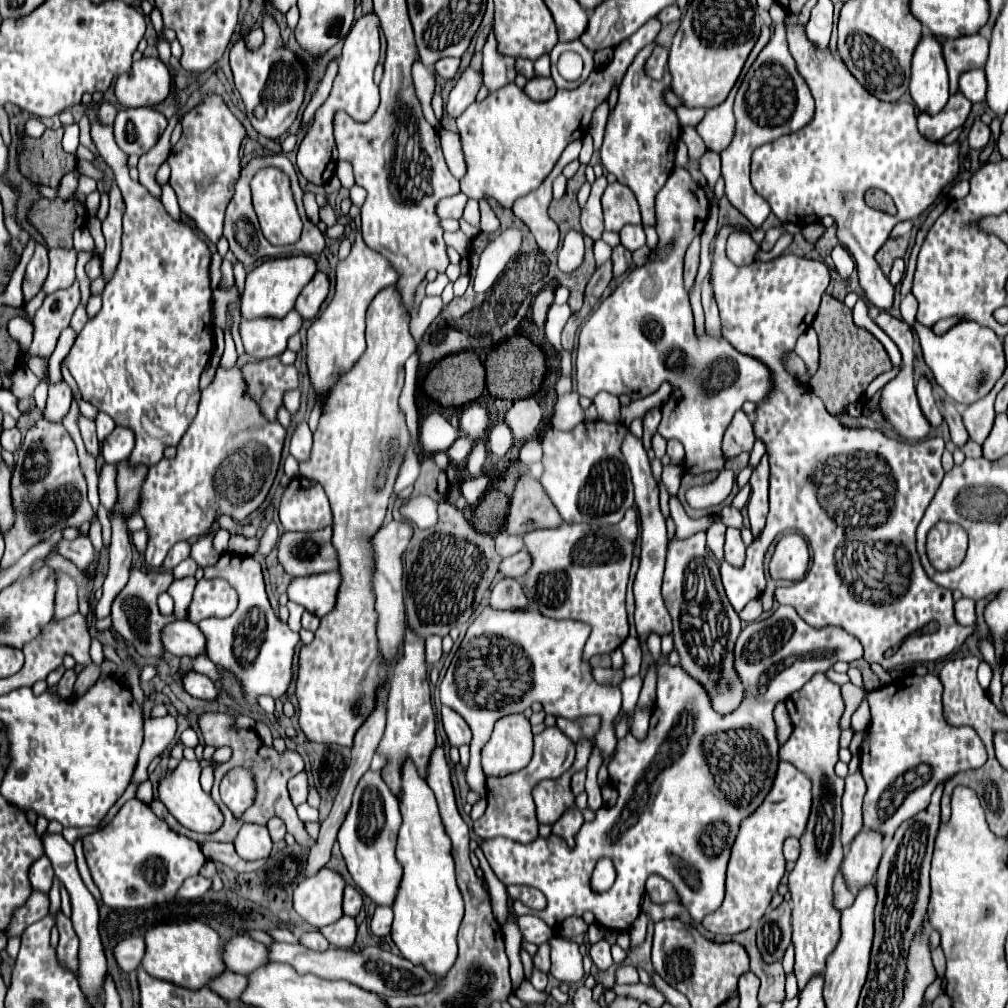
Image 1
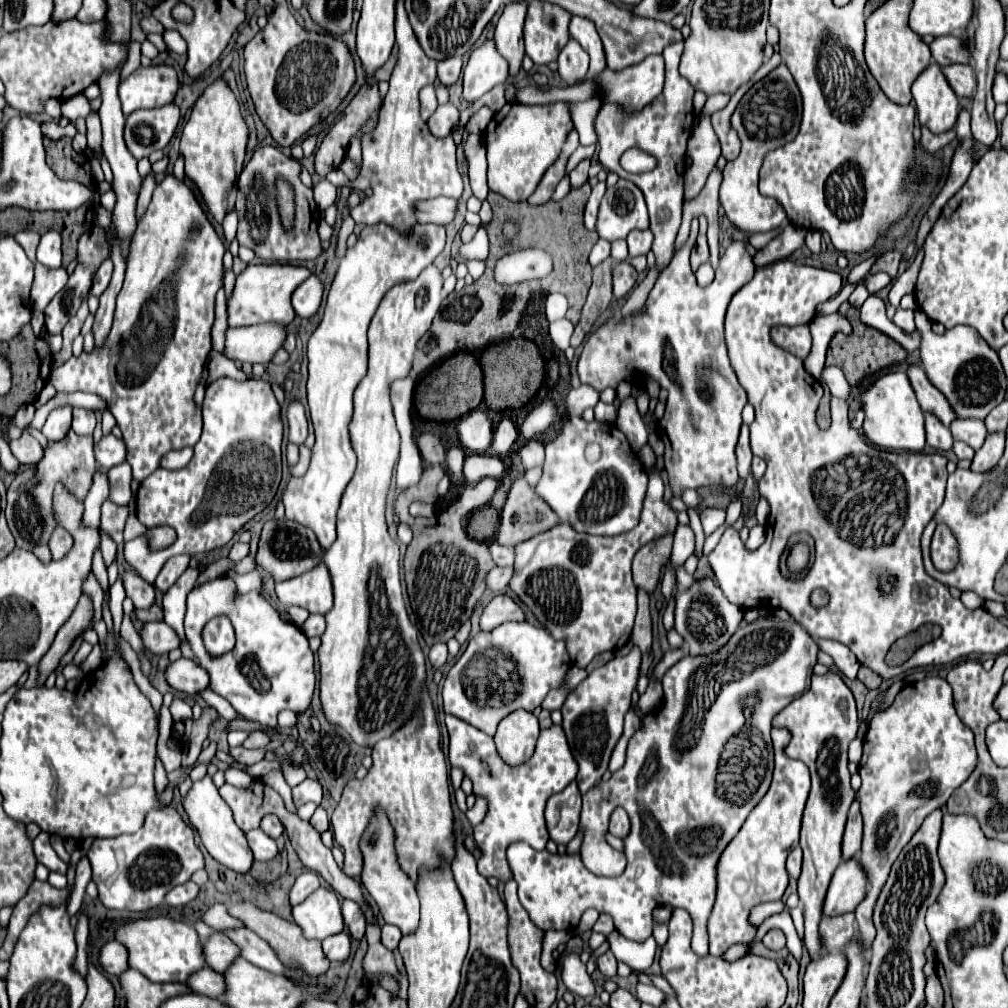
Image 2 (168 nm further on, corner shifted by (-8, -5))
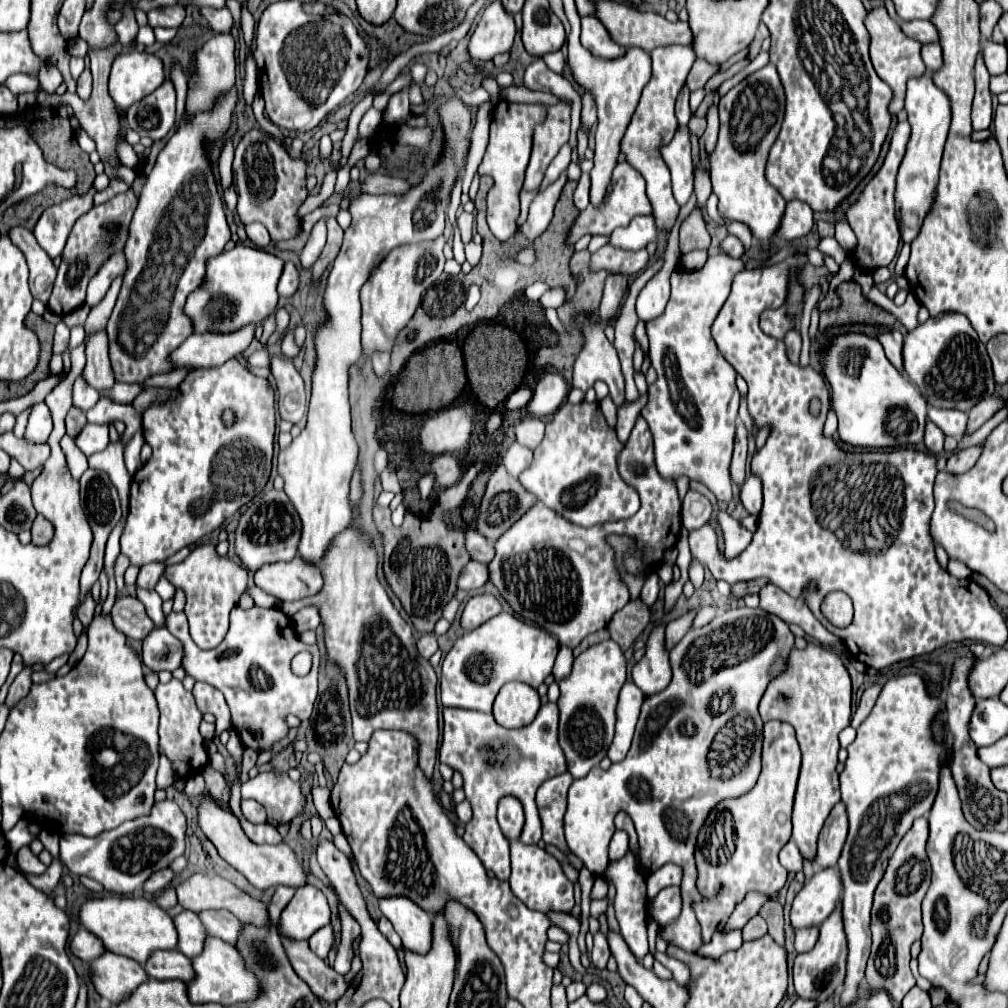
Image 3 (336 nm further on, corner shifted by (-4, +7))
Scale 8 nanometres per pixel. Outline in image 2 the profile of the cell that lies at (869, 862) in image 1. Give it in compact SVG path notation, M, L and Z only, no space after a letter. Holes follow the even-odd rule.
M859 859L843 861L829 885L823 915L841 915L847 911L855 911L855 907L867 895L867 875L859 871Z

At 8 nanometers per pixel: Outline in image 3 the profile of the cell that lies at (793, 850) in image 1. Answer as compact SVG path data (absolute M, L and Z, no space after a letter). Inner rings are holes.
M789 841L781 853L779 853L779 861L781 865L789 871L789 873L799 873L803 869L803 857L795 845L795 841Z

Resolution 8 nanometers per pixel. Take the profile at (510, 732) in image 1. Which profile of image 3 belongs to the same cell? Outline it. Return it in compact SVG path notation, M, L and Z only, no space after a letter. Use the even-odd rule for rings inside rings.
M507 683L495 699L493 715L495 721L507 729L525 727L535 719L539 705L541 699L537 689L527 687L525 683Z

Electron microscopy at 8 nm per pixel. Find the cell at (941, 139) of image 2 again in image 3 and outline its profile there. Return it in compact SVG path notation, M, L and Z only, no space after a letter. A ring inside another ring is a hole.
M899 121L891 143L889 143L889 151L887 157L881 165L881 169L873 175L873 179L865 185L865 189L861 191L861 195L857 197L855 203L849 205L849 209L845 211L847 215L847 223L853 229L855 237L857 237L857 247L861 253L867 253L867 259L861 259L861 265L865 271L875 271L879 267L887 267L899 247L899 225L897 225L897 217L895 217L895 205L893 205L893 191L895 191L895 175L897 169L901 165L901 159L905 155L905 145L909 141L909 123L907 121Z

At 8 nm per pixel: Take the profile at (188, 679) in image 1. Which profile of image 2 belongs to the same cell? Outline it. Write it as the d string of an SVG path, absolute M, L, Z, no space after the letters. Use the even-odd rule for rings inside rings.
M181 657L179 661L169 665L167 683L177 691L197 695L199 691L209 689L209 675L197 663Z

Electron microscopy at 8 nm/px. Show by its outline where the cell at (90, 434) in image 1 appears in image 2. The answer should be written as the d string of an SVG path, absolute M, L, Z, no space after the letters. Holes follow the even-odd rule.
M73 409L73 431L79 435L93 435L97 425L95 413L89 409Z

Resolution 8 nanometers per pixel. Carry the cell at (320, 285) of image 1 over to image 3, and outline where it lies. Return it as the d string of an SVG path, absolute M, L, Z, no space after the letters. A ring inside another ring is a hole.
M285 263L283 265L283 275L279 277L279 297L289 299L295 291L297 291L297 283L299 283L299 271L293 263Z

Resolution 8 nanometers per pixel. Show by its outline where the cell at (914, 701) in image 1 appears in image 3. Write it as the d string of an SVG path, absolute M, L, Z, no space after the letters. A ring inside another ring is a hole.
M921 675L893 677L883 685L873 711L859 725L855 741L847 747L849 757L839 783L841 803L845 803L849 819L849 835L837 863L843 881L843 923L849 941L845 991L839 999L843 1007L859 997L857 985L865 975L871 949L869 913L873 891L899 841L917 817L925 817L931 811L937 795L939 769L949 751L933 741L929 725L941 709L945 709L945 703L929 695Z

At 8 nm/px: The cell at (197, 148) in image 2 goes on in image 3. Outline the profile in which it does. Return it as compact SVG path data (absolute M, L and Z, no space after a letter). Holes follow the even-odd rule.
M217 33L211 37L203 49L197 53L197 69L195 77L189 79L189 95L187 95L187 111L203 111L213 105L213 101L235 85L235 39L231 33Z

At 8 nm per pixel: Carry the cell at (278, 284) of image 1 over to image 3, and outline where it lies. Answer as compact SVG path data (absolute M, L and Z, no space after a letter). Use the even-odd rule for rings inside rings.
M237 243L231 251L215 255L207 261L207 279L203 287L187 297L183 313L193 319L193 333L215 331L231 333L245 325L259 325L277 309L277 281L283 271L283 261L267 251Z

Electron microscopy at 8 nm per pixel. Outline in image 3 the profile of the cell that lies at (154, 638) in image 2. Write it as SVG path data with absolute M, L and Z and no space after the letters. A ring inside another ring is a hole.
M117 597L113 609L111 609L111 619L117 631L121 631L129 639L143 639L151 629L153 623L145 613L143 603L139 603L137 597Z

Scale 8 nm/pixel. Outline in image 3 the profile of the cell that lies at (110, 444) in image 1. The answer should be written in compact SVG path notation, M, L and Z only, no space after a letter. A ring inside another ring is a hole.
M87 423L83 431L75 437L75 445L89 457L97 451L103 451L109 445L109 429L107 425L91 425Z

